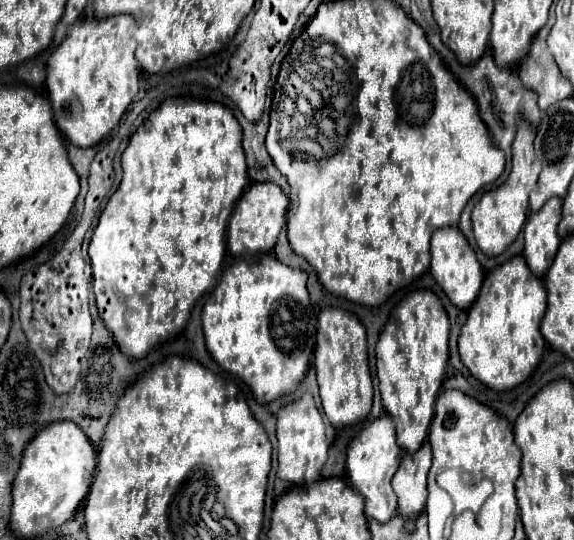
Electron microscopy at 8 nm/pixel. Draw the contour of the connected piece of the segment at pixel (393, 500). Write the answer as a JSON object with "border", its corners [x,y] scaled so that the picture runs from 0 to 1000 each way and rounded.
{"border":[[[660,772],[618,809],[605,831],[605,876],[611,902],[636,924],[636,954],[657,965],[678,965],[692,950],[692,920],[681,887],[695,865],[699,828],[688,820],[688,785],[678,772]]]}

